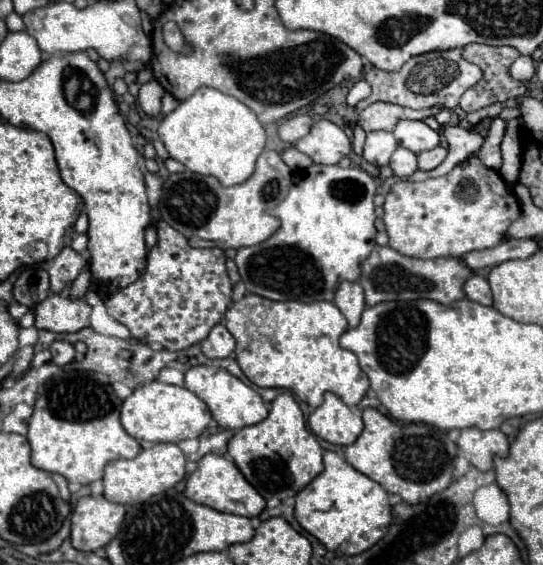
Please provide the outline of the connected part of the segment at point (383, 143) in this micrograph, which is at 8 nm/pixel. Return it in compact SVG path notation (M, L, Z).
M369 132L363 148L363 158L373 166L387 166L397 146L399 144L391 132Z

